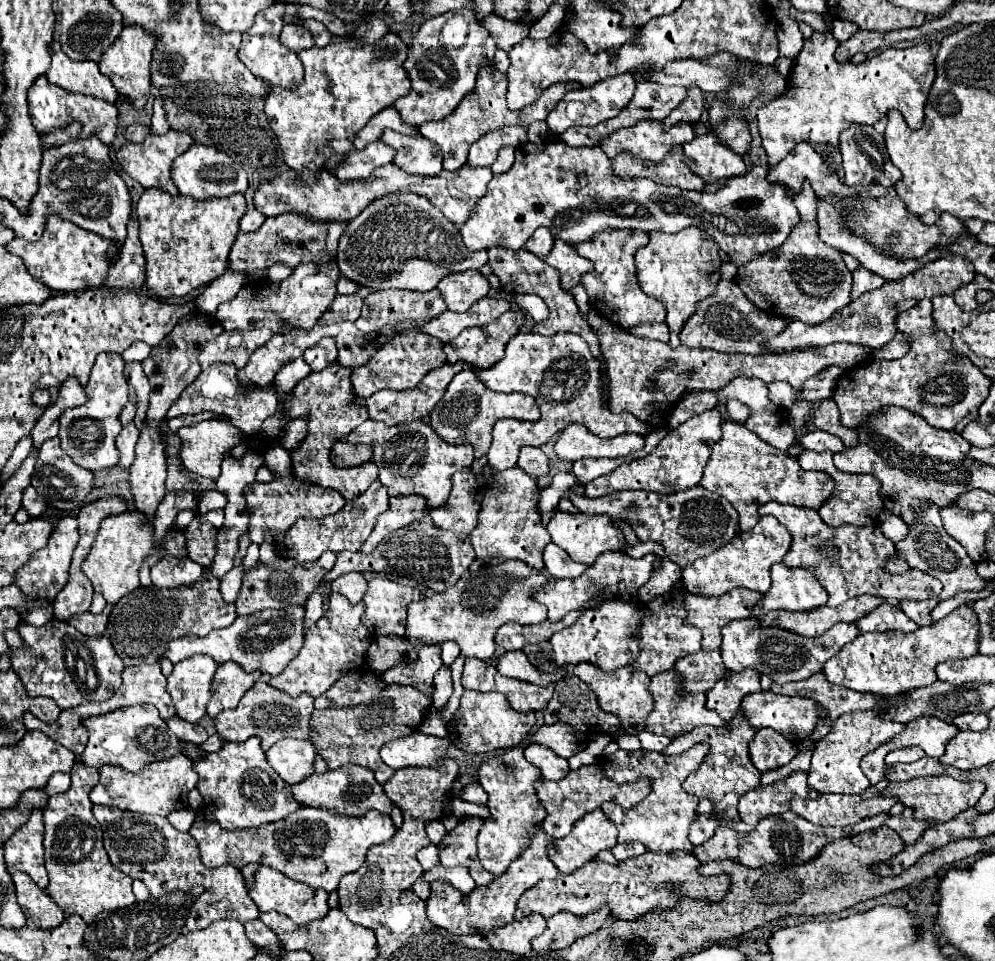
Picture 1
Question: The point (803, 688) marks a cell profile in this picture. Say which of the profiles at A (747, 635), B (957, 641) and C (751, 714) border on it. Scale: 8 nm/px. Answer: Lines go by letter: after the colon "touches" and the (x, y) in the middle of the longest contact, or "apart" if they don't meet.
A: touches (797, 680)
B: touches (846, 686)
C: touches (792, 695)

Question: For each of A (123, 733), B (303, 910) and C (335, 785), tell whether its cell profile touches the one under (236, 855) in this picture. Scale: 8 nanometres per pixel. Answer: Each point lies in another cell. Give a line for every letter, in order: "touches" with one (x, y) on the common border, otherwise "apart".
A: apart
B: touches (295, 880)
C: touches (346, 814)

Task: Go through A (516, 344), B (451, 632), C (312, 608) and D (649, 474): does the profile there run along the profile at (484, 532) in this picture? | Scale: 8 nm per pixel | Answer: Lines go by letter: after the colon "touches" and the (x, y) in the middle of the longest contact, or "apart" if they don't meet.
A: touches (507, 468)
B: touches (515, 558)
C: touches (472, 546)
D: apart

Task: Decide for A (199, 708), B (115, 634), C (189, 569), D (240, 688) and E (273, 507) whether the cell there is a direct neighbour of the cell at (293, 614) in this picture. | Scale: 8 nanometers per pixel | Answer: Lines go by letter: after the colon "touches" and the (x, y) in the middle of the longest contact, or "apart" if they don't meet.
A: touches (198, 654)
B: touches (198, 635)
C: apart
D: touches (241, 666)
E: apart

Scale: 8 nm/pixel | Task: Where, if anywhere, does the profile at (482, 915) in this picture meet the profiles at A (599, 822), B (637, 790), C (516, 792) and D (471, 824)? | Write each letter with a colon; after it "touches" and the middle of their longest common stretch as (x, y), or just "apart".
A: touches (551, 859)
B: touches (547, 833)
C: touches (522, 850)
D: touches (485, 884)

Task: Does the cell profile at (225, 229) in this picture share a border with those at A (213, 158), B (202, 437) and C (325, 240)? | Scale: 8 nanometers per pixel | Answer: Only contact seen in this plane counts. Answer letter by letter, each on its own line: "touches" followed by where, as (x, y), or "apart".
A: touches (210, 198)
B: apart
C: touches (231, 249)

